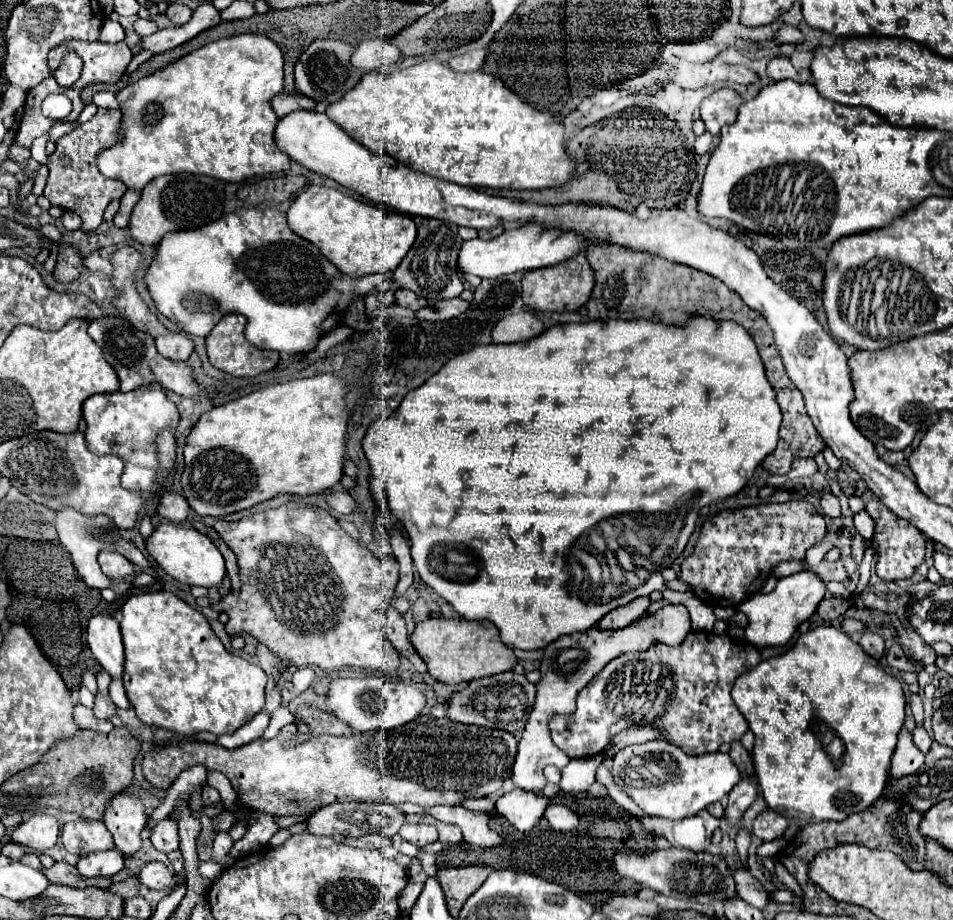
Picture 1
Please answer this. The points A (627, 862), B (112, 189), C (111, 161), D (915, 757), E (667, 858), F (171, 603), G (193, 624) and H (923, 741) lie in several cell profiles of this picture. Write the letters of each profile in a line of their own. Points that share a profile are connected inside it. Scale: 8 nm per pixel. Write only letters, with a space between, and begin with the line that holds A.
A E
B
C
D
F G
H

